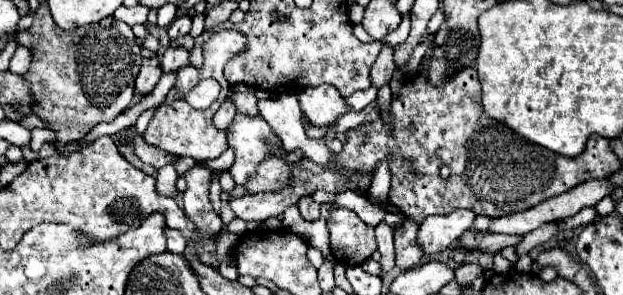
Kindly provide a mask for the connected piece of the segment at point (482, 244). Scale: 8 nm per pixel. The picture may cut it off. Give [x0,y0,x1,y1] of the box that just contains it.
[460,231,520,253]

